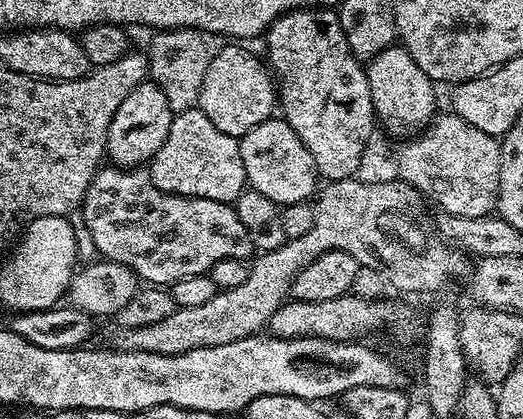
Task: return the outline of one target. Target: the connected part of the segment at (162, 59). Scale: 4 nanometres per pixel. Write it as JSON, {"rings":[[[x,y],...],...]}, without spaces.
{"rings":[[[194,28],[164,30],[155,35],[150,42],[150,50],[148,49],[149,81],[155,82],[164,92],[171,110],[177,112],[195,109],[200,88],[204,88],[204,75],[208,72],[208,64],[212,64],[215,56],[215,51],[210,50],[211,39],[203,31]]]}

